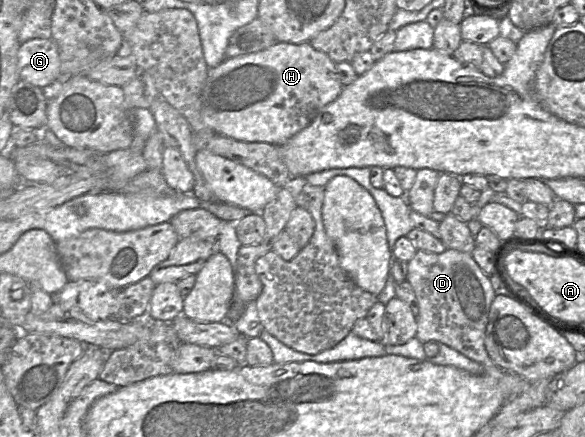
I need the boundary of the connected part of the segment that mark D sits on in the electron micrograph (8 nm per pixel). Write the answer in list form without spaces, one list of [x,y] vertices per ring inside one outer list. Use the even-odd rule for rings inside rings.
[[[446,249],[439,254],[417,250],[408,261],[406,280],[411,284],[418,301],[416,337],[420,342],[443,343],[478,362],[484,367],[484,372],[499,379],[499,385],[508,400],[527,390],[529,382],[499,368],[485,348],[489,309],[496,294],[489,276],[478,266],[472,254],[455,249]]]

